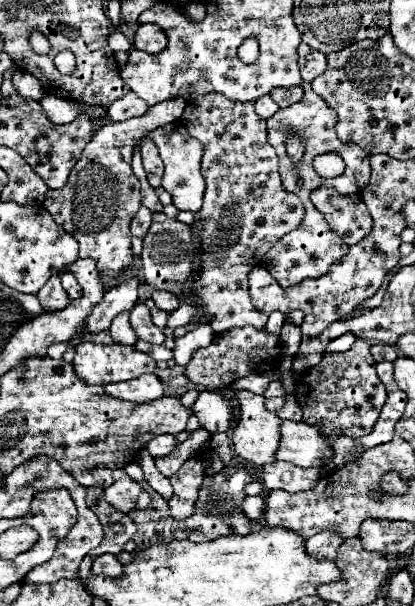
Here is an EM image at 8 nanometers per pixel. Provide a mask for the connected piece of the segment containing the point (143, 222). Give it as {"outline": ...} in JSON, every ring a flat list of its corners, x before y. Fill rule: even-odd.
{"outline":[[141,207,137,211,137,215,133,217,133,223,131,223,131,233,139,239,143,239,149,231,149,225,151,225,151,211,147,207]]}

